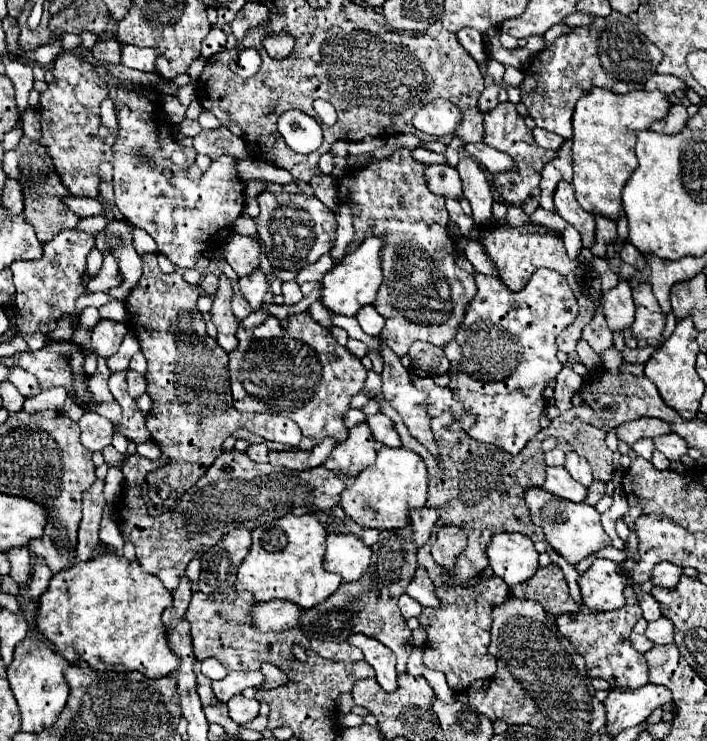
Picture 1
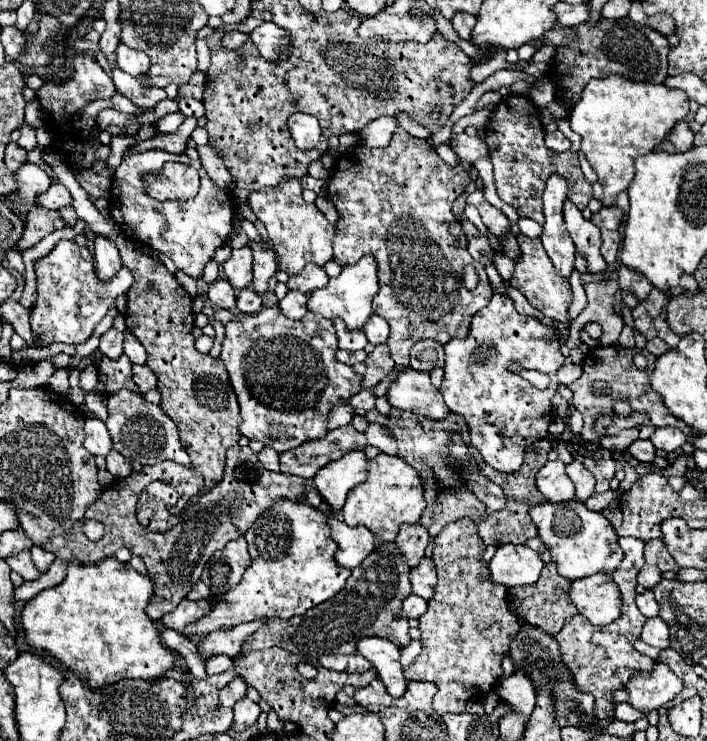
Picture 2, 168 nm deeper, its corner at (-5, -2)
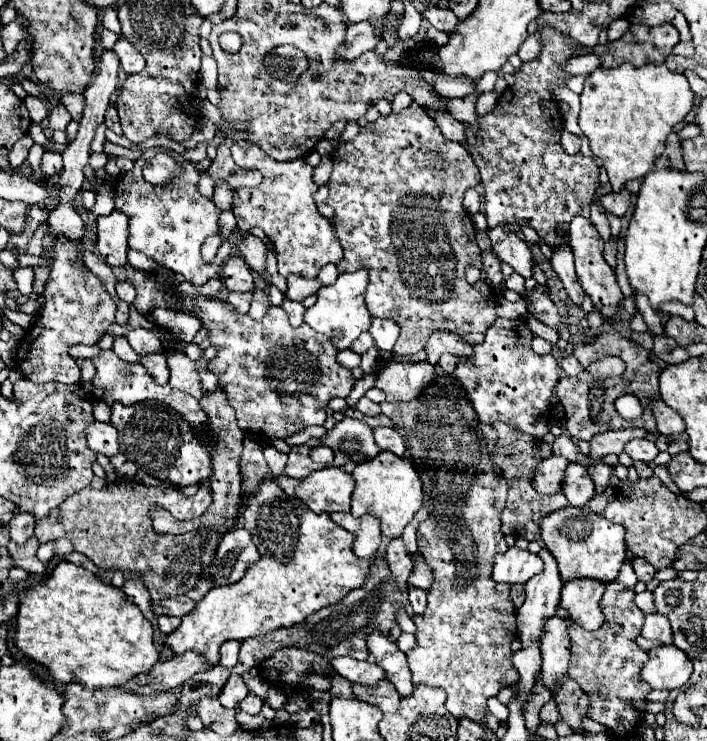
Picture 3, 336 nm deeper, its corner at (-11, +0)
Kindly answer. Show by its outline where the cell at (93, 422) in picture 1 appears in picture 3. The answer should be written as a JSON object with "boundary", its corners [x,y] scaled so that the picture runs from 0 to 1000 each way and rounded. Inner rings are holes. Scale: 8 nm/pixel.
{"boundary":[[[130,570],[122,580],[122,591],[124,591],[124,602],[133,610],[141,610],[150,615],[167,613],[167,586],[158,572]]]}

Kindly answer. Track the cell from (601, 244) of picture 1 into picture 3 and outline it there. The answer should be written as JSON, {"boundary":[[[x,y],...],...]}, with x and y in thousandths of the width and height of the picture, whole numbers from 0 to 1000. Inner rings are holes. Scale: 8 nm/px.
{"boundary":[[[880,254],[877,259],[860,259],[860,262],[854,262],[854,265],[849,265],[849,273],[851,273],[851,278],[860,283],[860,286],[866,286],[868,291],[883,291],[883,286],[888,283],[888,278],[891,278],[891,259],[885,256],[885,254]]]}

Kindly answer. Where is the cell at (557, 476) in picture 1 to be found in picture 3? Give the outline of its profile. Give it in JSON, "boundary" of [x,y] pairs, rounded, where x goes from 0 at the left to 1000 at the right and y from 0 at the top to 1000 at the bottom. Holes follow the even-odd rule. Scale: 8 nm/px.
{"boundary":[[[775,615],[767,621],[752,642],[752,656],[764,667],[789,667],[792,664],[792,645],[803,629],[803,621],[798,615]]]}

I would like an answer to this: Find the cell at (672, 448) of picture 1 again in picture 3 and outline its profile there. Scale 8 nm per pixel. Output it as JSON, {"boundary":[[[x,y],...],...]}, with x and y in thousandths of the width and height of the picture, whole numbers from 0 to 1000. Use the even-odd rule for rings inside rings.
{"boundary":[[[922,540],[922,559],[928,564],[928,575],[934,586],[956,588],[967,583],[967,570],[956,553],[950,553],[939,540]]]}

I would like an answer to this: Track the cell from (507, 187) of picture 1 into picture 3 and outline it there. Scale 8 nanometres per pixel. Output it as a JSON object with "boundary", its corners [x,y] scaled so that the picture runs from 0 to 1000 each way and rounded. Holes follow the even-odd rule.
{"boundary":[[[761,35],[758,40],[764,46],[764,73],[752,84],[741,84],[736,94],[730,97],[727,116],[716,119],[699,143],[696,151],[676,157],[673,167],[676,173],[668,173],[673,184],[673,194],[665,197],[662,189],[656,192],[656,200],[668,211],[670,221],[679,229],[682,251],[685,251],[685,283],[687,291],[699,289],[707,302],[741,302],[761,313],[761,318],[784,337],[792,329],[789,310],[801,313],[812,291],[826,291],[835,297],[835,275],[837,275],[837,213],[829,213],[823,208],[803,211],[798,208],[792,197],[792,178],[798,175],[798,159],[789,146],[789,135],[784,132],[784,119],[801,116],[801,108],[809,105],[795,89],[801,81],[812,76],[832,73],[832,65],[815,57],[812,51],[803,51],[792,40],[781,35]]]}

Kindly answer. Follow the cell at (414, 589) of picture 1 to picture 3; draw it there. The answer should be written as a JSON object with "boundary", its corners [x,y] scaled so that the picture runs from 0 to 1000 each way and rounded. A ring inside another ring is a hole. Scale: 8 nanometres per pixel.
{"boundary":[[[583,748],[583,756],[586,756],[586,767],[583,767],[583,775],[577,780],[577,788],[586,791],[586,794],[605,796],[611,791],[611,785],[614,785],[611,769],[605,767],[603,756],[594,748]]]}

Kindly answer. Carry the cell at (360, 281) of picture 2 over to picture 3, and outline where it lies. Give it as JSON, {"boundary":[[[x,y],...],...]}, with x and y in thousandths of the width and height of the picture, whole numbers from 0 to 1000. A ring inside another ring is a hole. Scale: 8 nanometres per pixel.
{"boundary":[[[518,364],[509,367],[498,367],[498,370],[481,370],[478,378],[470,386],[453,389],[447,394],[447,410],[441,416],[433,418],[430,424],[430,435],[436,440],[441,440],[447,448],[455,448],[467,456],[467,462],[478,470],[495,470],[495,464],[512,451],[521,448],[526,426],[518,416],[515,408],[515,391],[521,386],[521,375],[518,375]]]}

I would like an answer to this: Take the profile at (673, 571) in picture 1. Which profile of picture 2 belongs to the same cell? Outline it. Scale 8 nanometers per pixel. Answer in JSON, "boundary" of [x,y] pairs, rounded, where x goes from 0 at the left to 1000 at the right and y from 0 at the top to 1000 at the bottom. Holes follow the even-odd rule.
{"boundary":[[[911,764],[902,775],[902,788],[914,796],[922,796],[936,783],[936,772],[928,764]]]}

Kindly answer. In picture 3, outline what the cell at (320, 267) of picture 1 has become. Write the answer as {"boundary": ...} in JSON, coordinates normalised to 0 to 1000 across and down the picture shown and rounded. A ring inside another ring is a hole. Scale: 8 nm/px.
{"boundary":[[[407,372],[405,375],[407,378],[407,389],[405,389],[405,394],[402,394],[402,399],[405,402],[413,402],[413,405],[419,405],[419,408],[424,408],[424,405],[430,405],[433,399],[438,399],[438,397],[447,397],[450,391],[453,391],[453,381],[450,378],[436,378],[436,375],[427,375],[427,372]]]}

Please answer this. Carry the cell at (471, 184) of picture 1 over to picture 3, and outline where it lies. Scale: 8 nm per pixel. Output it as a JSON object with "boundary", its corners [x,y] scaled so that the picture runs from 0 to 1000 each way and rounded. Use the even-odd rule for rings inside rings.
{"boundary":[[[716,305],[690,310],[696,337],[702,340],[702,345],[710,354],[721,356],[730,370],[736,370],[741,375],[752,375],[755,351],[752,351],[752,340],[750,340],[747,329],[738,321],[733,321],[730,313],[713,313],[713,310],[716,310]]]}

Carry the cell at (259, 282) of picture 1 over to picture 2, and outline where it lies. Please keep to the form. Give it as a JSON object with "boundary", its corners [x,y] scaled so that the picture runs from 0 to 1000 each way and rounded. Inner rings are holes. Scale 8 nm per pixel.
{"boundary":[[[351,327],[351,332],[359,335],[359,378],[356,378],[356,389],[359,389],[359,394],[365,394],[371,399],[371,397],[379,394],[379,378],[393,364],[393,356],[388,351],[388,343],[382,337],[376,337],[373,332],[368,332],[362,327]]]}

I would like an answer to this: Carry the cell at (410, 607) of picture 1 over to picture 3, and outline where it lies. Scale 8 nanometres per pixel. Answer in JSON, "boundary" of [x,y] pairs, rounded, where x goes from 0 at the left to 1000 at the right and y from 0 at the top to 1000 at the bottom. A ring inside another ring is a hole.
{"boundary":[[[577,791],[577,810],[580,810],[580,818],[588,829],[600,826],[600,821],[603,821],[603,799],[600,796]]]}

